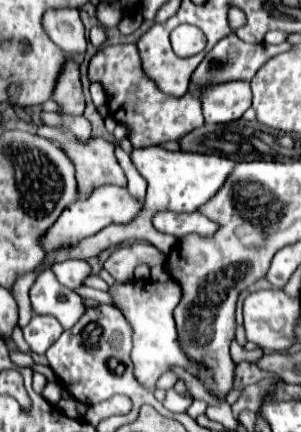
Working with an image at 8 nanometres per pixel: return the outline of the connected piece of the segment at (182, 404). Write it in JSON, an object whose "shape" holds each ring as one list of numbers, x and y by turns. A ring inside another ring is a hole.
{"shape":[[176,391,168,393,168,409,170,411,186,411,190,407,192,399,186,395,178,395]]}

